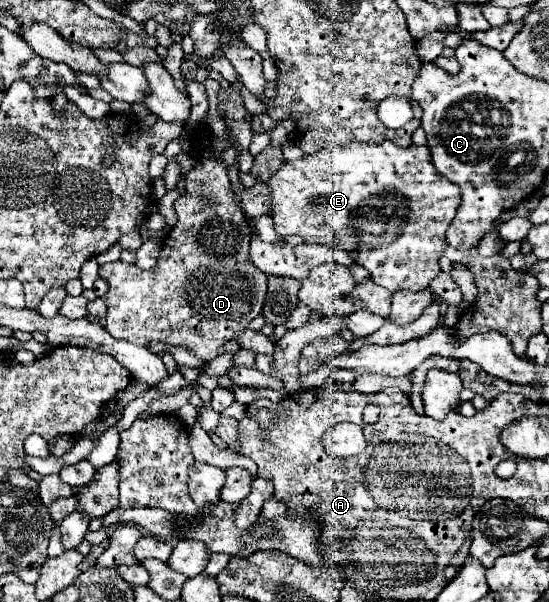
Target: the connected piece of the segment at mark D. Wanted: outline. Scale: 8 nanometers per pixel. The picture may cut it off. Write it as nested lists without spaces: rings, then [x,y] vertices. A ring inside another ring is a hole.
[[[205,134],[195,142],[195,146],[199,162],[197,166],[193,166],[193,170],[185,174],[187,194],[175,200],[179,220],[175,228],[169,230],[155,268],[141,270],[137,268],[137,264],[125,264],[117,260],[111,264],[103,264],[99,268],[99,276],[105,278],[109,284],[109,290],[105,294],[105,328],[111,332],[111,336],[129,340],[139,346],[147,346],[149,342],[183,346],[189,352],[193,352],[199,360],[211,362],[213,358],[223,354],[225,342],[241,334],[247,328],[247,324],[261,314],[267,292],[267,276],[259,272],[259,268],[255,268],[255,264],[251,262],[251,236],[245,222],[245,214],[241,212],[239,204],[235,204],[235,196],[231,196],[231,182],[227,178],[225,166],[215,158],[215,154],[229,148],[229,144]],[[205,194],[213,196],[217,202],[207,202],[203,198]]]

